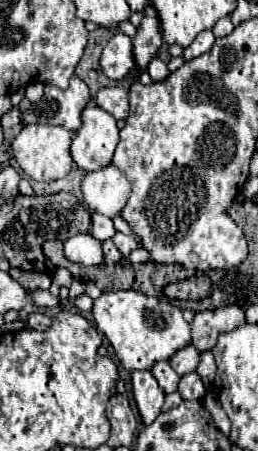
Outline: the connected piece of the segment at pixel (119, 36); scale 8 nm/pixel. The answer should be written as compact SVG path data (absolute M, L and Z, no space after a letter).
M115 33L101 53L101 69L109 79L125 79L133 67L133 45L131 39L123 33Z

